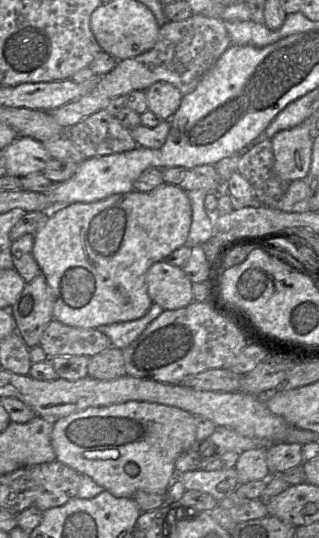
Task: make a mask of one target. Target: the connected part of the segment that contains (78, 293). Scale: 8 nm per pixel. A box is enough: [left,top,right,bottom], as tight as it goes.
[32,182,192,329]

